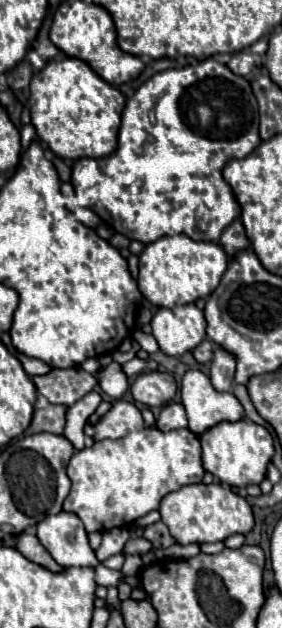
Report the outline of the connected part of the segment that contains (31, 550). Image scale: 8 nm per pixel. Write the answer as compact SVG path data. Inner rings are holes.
M22 534L20 542L16 546L30 562L40 564L42 568L50 570L50 572L62 572L64 568L60 564L54 562L54 558L48 554L48 550L38 542L38 538L34 534Z

